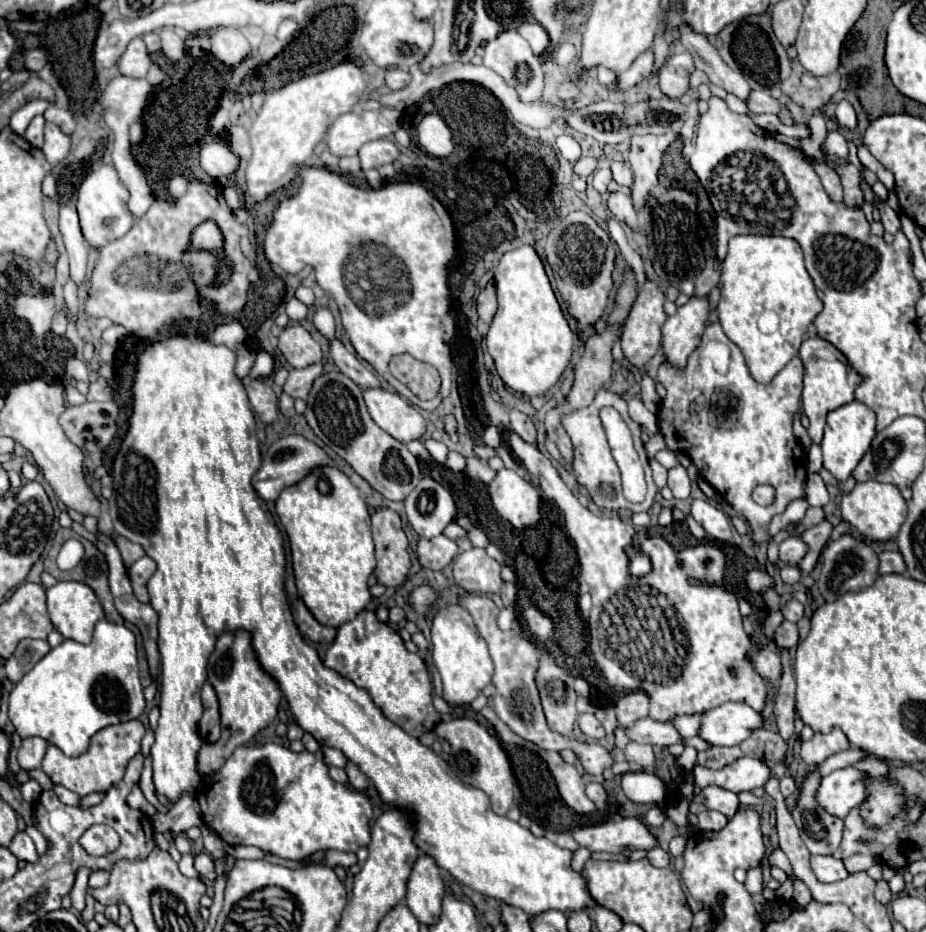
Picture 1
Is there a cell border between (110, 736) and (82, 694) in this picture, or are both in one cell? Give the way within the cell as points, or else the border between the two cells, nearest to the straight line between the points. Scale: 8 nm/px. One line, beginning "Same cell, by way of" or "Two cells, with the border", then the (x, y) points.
Two cells, with the border (48, 744), (59, 747), (67, 757), (78, 757), (88, 751), (90, 740), (101, 729), (111, 725), (118, 725), (125, 721), (140, 720)

